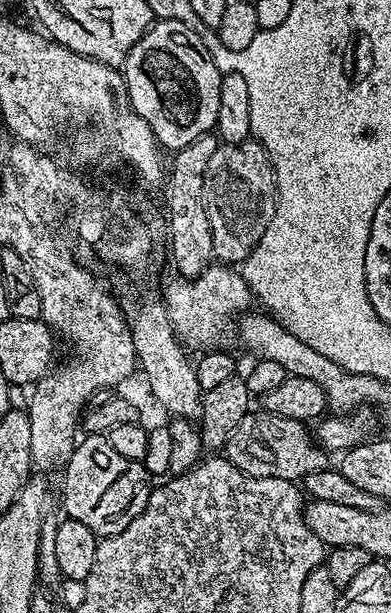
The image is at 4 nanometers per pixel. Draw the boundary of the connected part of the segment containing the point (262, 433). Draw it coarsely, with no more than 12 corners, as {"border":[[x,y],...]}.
{"border":[[245,414],[223,453],[247,475],[300,482],[330,454],[306,422]]}

